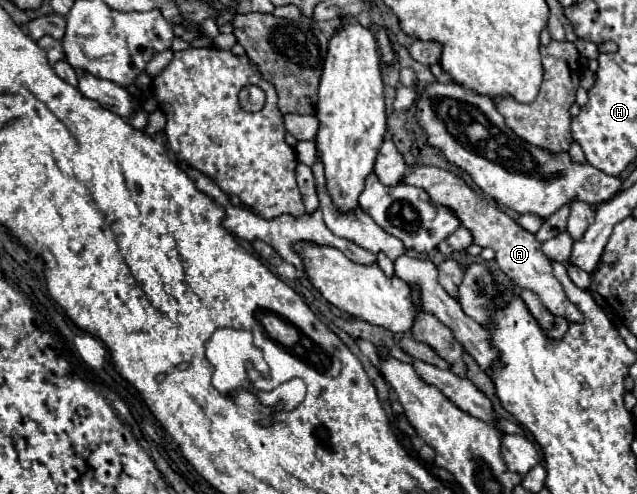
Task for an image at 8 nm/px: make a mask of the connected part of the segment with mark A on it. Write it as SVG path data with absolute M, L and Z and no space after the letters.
M418 165L412 173L408 173L404 177L404 183L414 185L414 187L422 187L430 199L434 203L446 205L452 211L456 211L460 223L464 227L468 227L474 233L474 243L480 247L490 247L496 251L496 261L498 267L522 289L530 289L534 291L542 303L548 307L550 313L554 315L562 315L566 317L570 323L582 321L580 311L566 299L564 289L560 285L558 279L554 279L552 273L552 261L542 253L540 243L536 241L536 237L532 233L528 233L526 229L522 229L510 215L506 215L504 211L496 209L496 205L488 199L484 199L482 195L478 195L476 191L472 191L460 175L440 169L440 167L426 167L426 165Z

